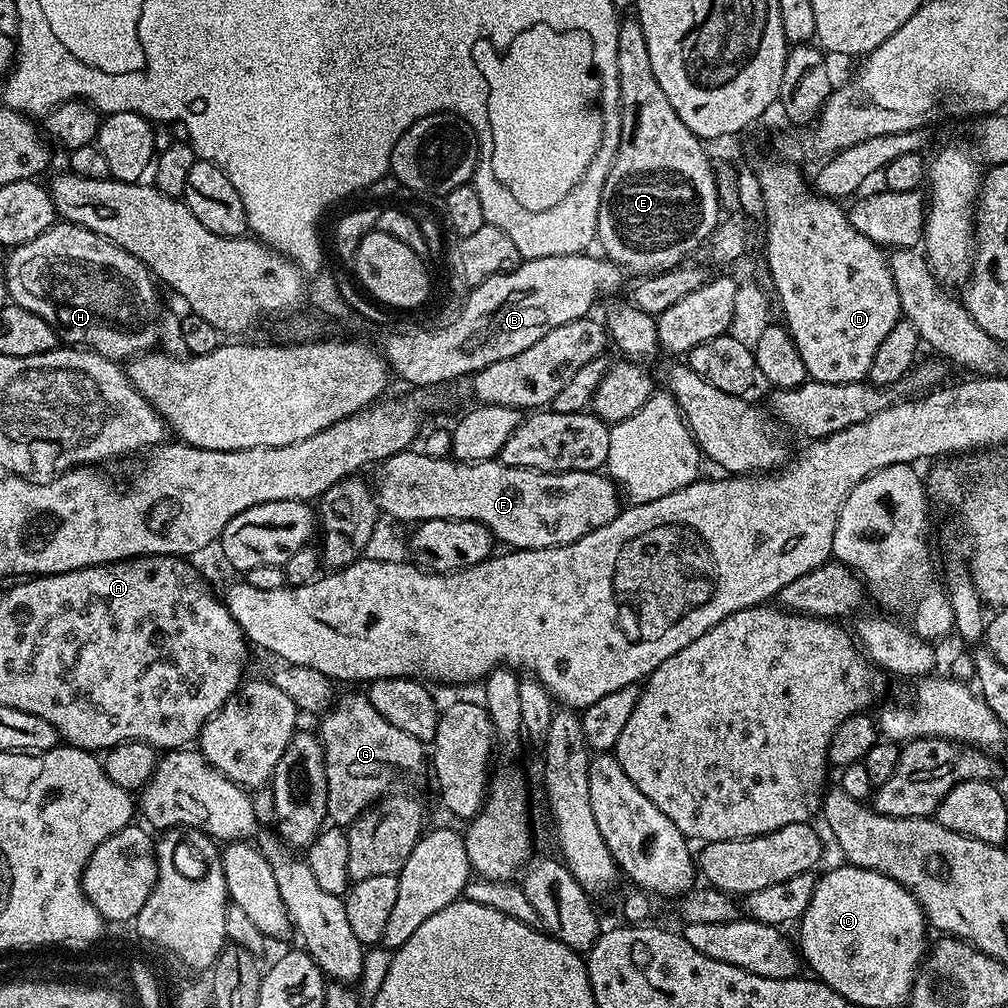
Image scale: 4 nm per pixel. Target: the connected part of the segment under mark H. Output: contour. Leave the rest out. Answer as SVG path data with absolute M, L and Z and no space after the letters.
M57 222L38 234L38 238L11 249L6 286L9 301L22 306L22 310L30 310L30 314L38 314L38 318L46 318L65 345L79 346L108 360L124 362L153 351L160 343L161 289L152 273L134 254L77 224Z

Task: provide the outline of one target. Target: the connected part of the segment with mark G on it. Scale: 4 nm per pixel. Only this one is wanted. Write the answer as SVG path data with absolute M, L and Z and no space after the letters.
M363 691L348 692L337 699L318 727L318 735L324 747L326 766L326 790L328 791L328 820L336 826L354 823L369 806L381 799L382 793L392 784L391 776L403 772L416 772L426 760L425 741L390 726L378 710L368 701Z

